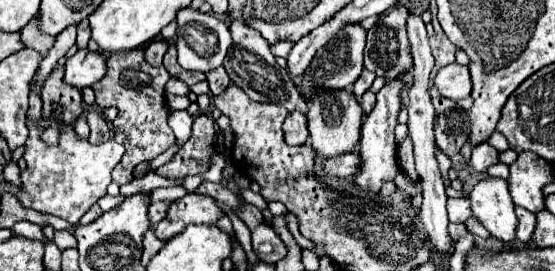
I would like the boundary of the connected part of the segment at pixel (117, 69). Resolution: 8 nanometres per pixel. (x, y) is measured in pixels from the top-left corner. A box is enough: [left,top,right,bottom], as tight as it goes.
[93,48,175,186]

